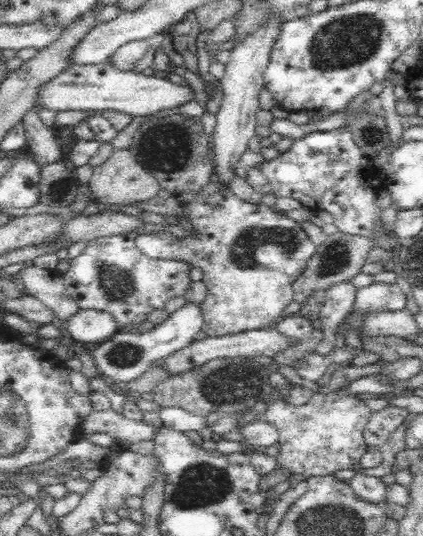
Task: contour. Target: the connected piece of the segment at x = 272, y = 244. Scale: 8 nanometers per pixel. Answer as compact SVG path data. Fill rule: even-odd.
M214 173L210 184L191 202L183 203L189 222L196 228L196 237L175 238L167 232L139 234L136 247L151 259L181 259L189 265L200 266L204 272L202 278L207 285L207 298L200 304L203 313L203 326L207 336L218 337L235 334L239 331L262 329L277 322L287 306L294 301L293 284L305 270L306 262L315 254L317 245L311 242L301 223L267 207L263 202L253 204L239 198L231 190L223 187Z

